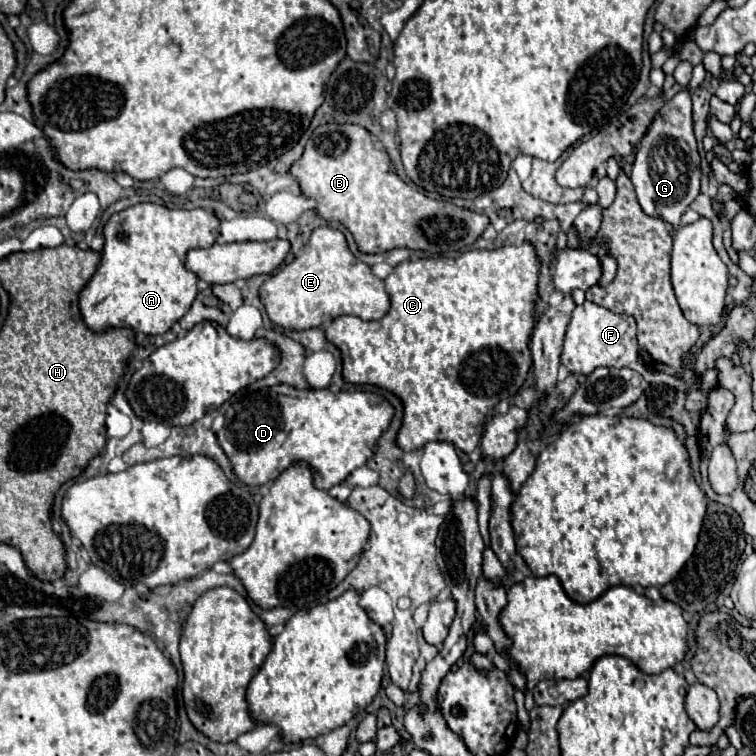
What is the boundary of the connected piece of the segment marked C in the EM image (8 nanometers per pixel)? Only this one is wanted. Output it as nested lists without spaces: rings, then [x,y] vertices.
[[[530,244],[522,246],[502,246],[496,250],[470,250],[464,252],[460,258],[422,258],[416,262],[400,262],[394,266],[394,270],[384,278],[386,292],[390,296],[390,310],[374,322],[364,322],[354,316],[338,316],[330,322],[326,328],[326,340],[332,342],[340,354],[342,354],[342,376],[346,382],[354,385],[372,385],[380,386],[392,394],[396,394],[402,400],[404,406],[404,416],[402,416],[402,426],[396,436],[396,444],[402,450],[416,450],[422,448],[424,444],[432,440],[448,440],[450,444],[456,444],[462,452],[472,452],[476,450],[480,443],[480,434],[482,434],[482,424],[486,422],[490,410],[496,406],[500,400],[500,388],[502,386],[520,386],[522,378],[526,378],[530,366],[532,366],[532,356],[528,348],[528,336],[532,334],[532,308],[534,300],[538,298],[538,258],[536,252]]]

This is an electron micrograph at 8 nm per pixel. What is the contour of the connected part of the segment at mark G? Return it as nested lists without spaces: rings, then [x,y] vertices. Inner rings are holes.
[[[680,90],[660,108],[658,116],[644,134],[644,140],[640,140],[630,180],[644,214],[662,218],[664,222],[676,226],[682,212],[700,192],[700,176],[700,156],[692,132],[692,102],[688,90]]]

